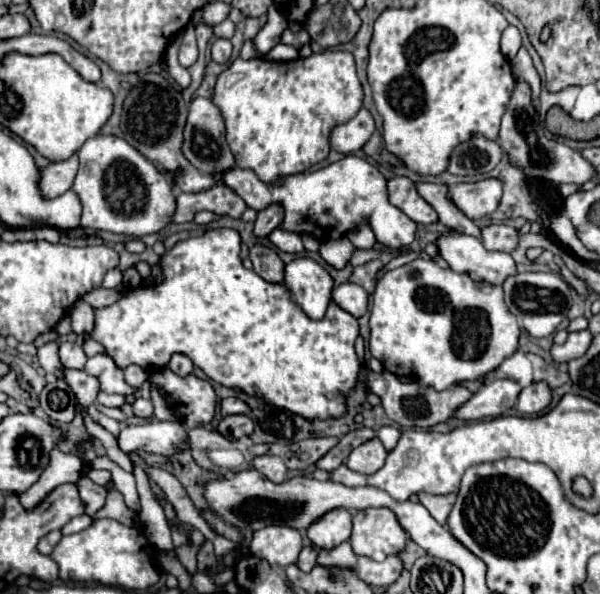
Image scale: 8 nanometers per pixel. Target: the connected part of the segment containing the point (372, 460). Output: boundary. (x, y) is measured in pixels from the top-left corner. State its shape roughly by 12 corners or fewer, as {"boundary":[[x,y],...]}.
{"boundary":[[373,438],[355,448],[345,466],[373,474],[383,466],[387,450]]}

